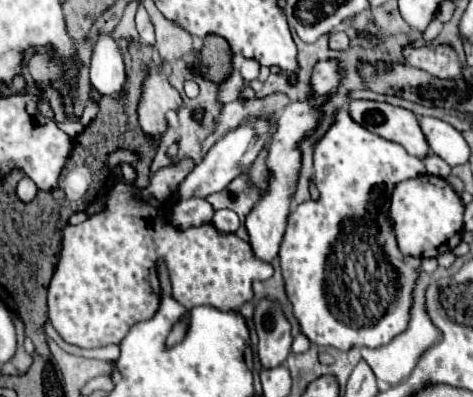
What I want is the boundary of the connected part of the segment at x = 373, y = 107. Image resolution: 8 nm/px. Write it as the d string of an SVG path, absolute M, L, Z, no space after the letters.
M352 100L350 116L370 132L402 144L406 152L416 158L426 158L430 154L430 146L420 128L418 116L406 108L398 108L388 102Z

